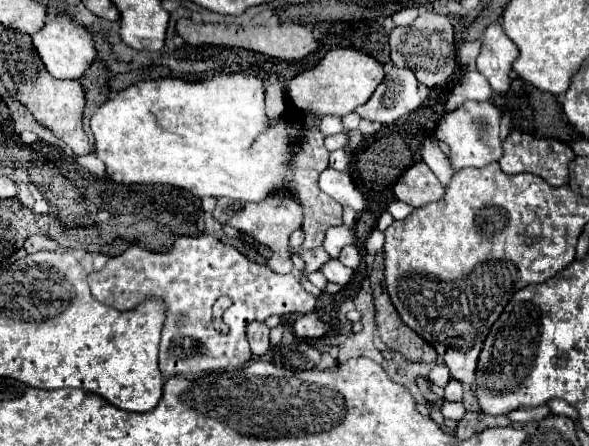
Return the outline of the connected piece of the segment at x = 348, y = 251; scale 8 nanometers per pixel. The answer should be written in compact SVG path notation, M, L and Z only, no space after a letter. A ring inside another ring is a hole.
M347 245L341 249L341 255L339 255L339 261L351 269L357 269L359 267L359 251L355 245Z

